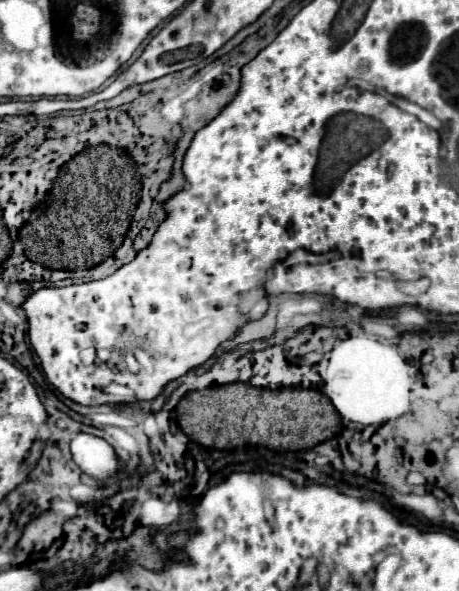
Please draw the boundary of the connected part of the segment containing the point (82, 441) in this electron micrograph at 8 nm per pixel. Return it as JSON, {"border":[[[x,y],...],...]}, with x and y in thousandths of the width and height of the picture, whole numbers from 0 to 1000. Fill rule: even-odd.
{"border":[[[185,731],[163,738],[159,775],[185,802],[227,817],[251,807],[266,792],[251,761],[224,741],[211,741]]]}

